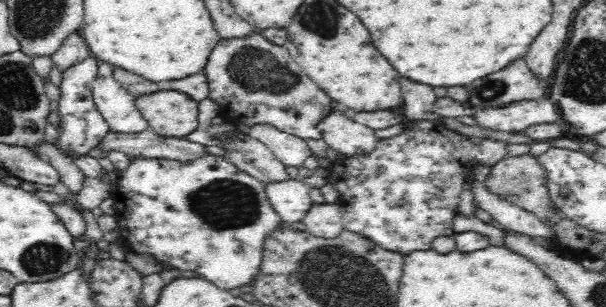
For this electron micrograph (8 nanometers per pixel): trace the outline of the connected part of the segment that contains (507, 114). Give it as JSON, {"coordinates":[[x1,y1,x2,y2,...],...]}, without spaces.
{"coordinates":[[546,98,515,101,506,107,500,107,500,109,480,109,476,107,474,110,478,111,478,115,474,117,477,125,501,132,522,132,534,125,557,124,558,119,560,119,560,108,556,107,554,101]]}

